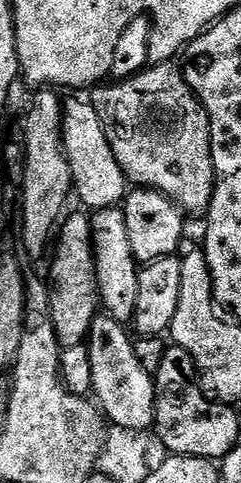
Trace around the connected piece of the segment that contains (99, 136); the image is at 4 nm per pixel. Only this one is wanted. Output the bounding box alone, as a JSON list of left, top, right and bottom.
[63,99,127,211]

